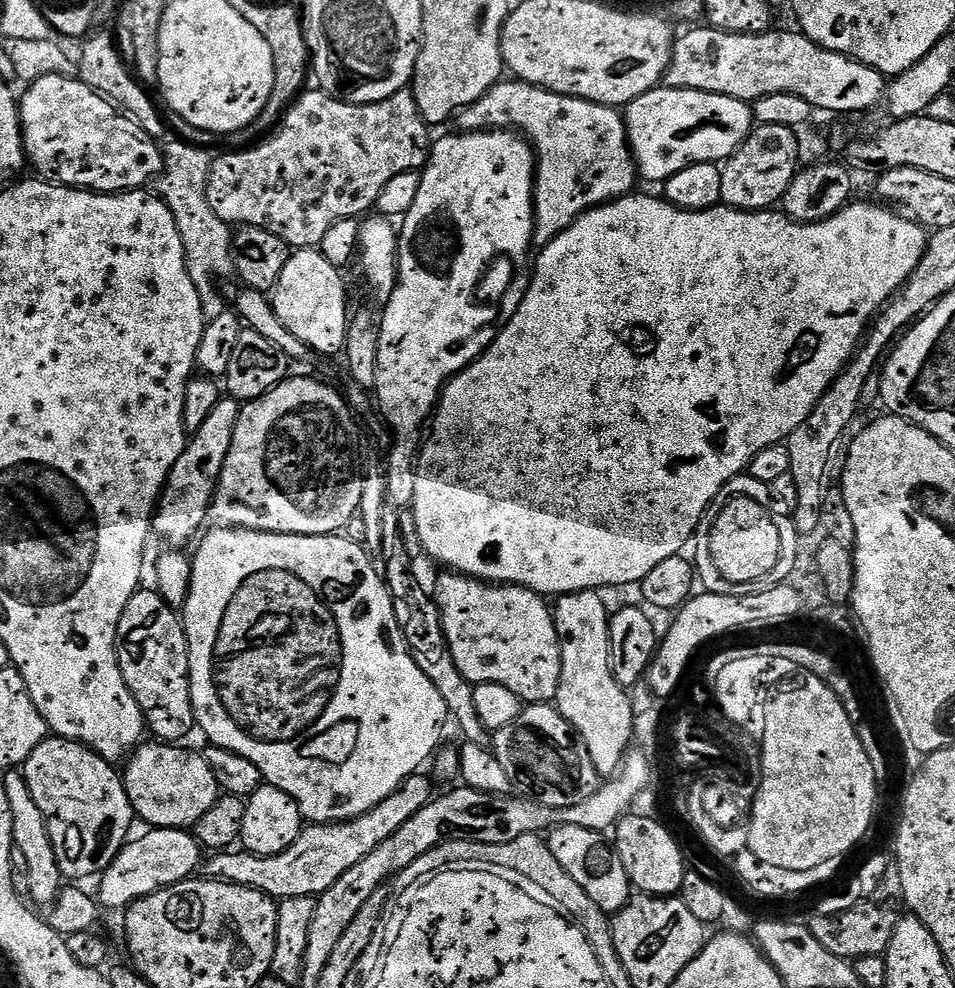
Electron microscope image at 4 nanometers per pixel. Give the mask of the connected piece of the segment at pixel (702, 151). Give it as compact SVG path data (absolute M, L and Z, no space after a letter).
M657 86L632 100L623 109L624 125L628 127L628 145L636 160L636 171L648 180L669 180L678 170L686 170L688 164L714 164L723 162L735 154L738 146L751 135L754 127L752 109L743 100L735 100L722 94L710 94L689 88Z

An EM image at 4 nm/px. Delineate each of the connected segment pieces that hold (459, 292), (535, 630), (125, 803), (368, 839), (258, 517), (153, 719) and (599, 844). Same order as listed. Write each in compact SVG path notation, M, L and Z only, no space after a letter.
M485 130L482 132L461 131L460 136L444 136L435 141L432 151L428 154L428 162L419 173L420 185L416 188L416 197L412 200L412 205L408 208L408 213L404 216L404 225L399 225L400 234L400 265L398 266L398 278L394 286L394 294L388 299L388 303L383 305L384 321L378 324L379 336L377 338L377 384L374 389L375 399L378 401L379 411L386 421L387 427L394 433L394 443L387 453L386 475L388 477L388 500L394 502L401 510L411 509L414 502L414 486L416 485L416 469L418 467L418 457L422 451L422 432L420 427L427 425L433 419L434 413L440 402L440 394L444 391L445 384L453 376L469 368L480 355L492 343L496 341L496 336L501 328L508 323L508 319L520 309L520 304L524 296L528 293L529 277L520 276L508 288L508 293L500 300L500 308L495 308L492 304L479 304L476 301L476 287L480 284L480 279L484 276L484 271L495 262L499 256L520 256L534 244L536 234L536 153L529 141L521 133L515 130Z
M444 574L440 580L438 604L442 609L444 637L448 639L448 652L468 683L497 684L514 690L522 702L547 704L555 701L560 685L560 639L549 601L517 584L490 584L486 580L473 580L470 576Z
M55 734L49 735L47 740L34 746L34 754L30 754L30 758L26 758L22 765L26 786L45 818L50 842L58 858L60 875L67 879L69 876L72 879L69 881L84 882L80 880L86 879L87 876L99 877L112 865L114 858L130 839L128 831L132 828L132 820L134 821L132 803L124 789L121 773L112 768L115 767L87 744L80 744L77 740L65 740Z
M424 774L408 776L390 798L378 802L374 810L353 820L339 820L336 824L313 824L301 828L300 836L289 848L282 850L282 854L273 856L256 856L252 852L243 850L223 850L209 855L203 861L202 872L205 877L214 880L227 880L229 884L246 886L259 892L264 892L277 901L299 896L320 897L323 892L330 890L350 866L358 866L370 850L382 846L386 838L390 838L422 806L433 799L432 784Z
M293 375L277 388L271 390L258 400L247 401L241 407L238 426L234 430L234 442L230 442L230 454L226 454L226 462L222 466L220 485L216 488L216 496L212 500L211 519L217 525L226 528L249 528L255 532L281 532L284 536L331 536L344 530L353 519L357 519L364 478L362 464L360 468L360 428L353 408L343 395L340 396L328 384L320 380L311 380L308 376Z
M141 590L130 598L116 631L116 657L122 670L122 678L126 678L126 686L130 694L138 702L144 715L147 731L152 732L157 741L180 742L183 736L188 736L196 728L196 715L192 709L190 694L190 678L188 677L188 639L177 609L167 604L159 591Z
M582 826L553 828L546 836L548 845L558 864L570 874L574 882L585 890L587 897L609 916L615 915L628 904L632 897L629 875L617 854L615 845L606 841L605 833L582 830Z

